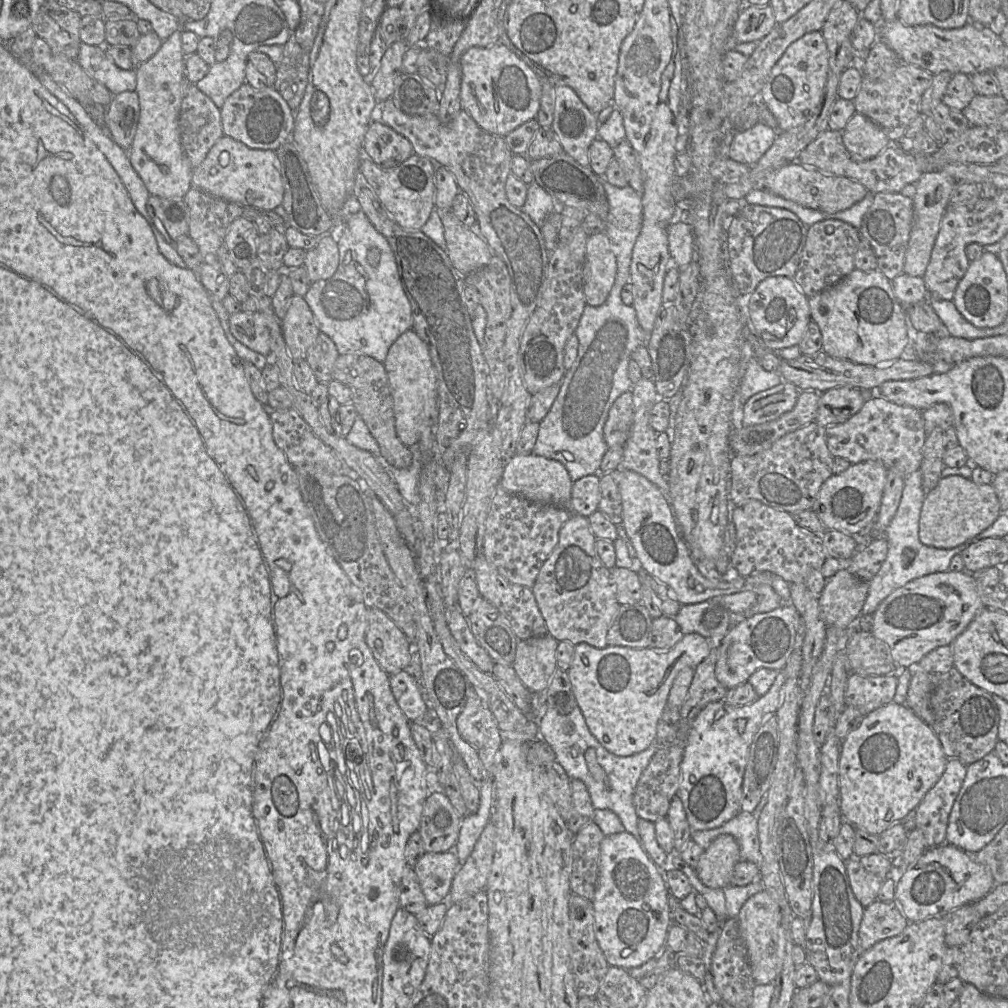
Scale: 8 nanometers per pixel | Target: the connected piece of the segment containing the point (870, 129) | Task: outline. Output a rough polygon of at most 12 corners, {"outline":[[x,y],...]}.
{"outline":[[858,112],[842,130],[857,160],[891,144],[880,126]]}

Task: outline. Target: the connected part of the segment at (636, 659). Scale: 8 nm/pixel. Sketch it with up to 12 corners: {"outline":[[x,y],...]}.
{"outline":[[712,643],[576,644],[567,674],[590,733],[627,757],[656,741],[675,678]]}

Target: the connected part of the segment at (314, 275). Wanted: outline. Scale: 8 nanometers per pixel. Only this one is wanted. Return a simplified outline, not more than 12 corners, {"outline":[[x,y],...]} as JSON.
{"outline":[[329,235],[305,254],[303,266],[313,283],[338,268],[338,245]]}

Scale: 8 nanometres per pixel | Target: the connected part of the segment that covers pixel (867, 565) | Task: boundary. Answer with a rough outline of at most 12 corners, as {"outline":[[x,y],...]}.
{"outline":[[885,537],[869,540],[846,563],[870,581],[888,553]]}

